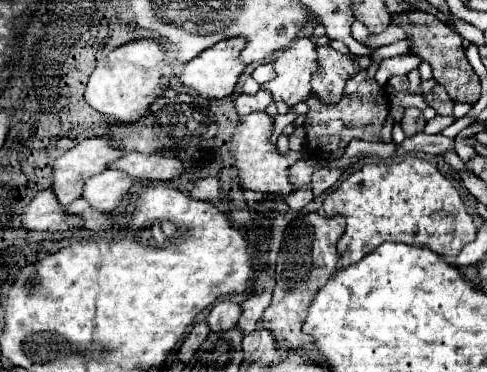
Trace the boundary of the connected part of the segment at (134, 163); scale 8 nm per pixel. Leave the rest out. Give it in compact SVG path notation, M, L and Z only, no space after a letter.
M131 152L121 156L111 168L123 170L139 180L173 180L183 174L183 162L179 158L167 158L159 154Z

